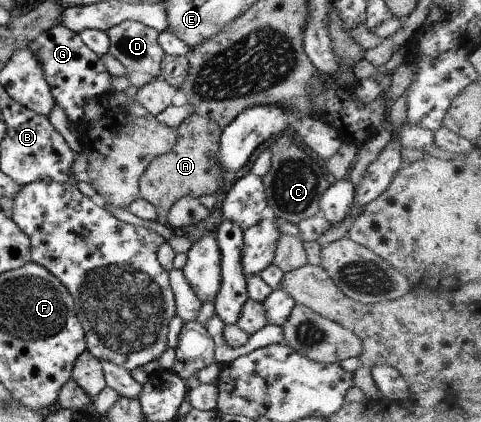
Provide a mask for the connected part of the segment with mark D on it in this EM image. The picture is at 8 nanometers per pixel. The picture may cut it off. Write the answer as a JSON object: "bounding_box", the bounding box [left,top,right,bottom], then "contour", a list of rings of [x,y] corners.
{"bounding_box":[107,20,165,88],"contour":[[[124,20],[122,23],[111,27],[107,34],[110,42],[109,52],[126,67],[128,71],[127,77],[131,80],[131,85],[141,88],[150,79],[160,76],[162,72],[160,63],[162,63],[165,51],[158,43],[159,31],[141,24],[139,21]]]}

